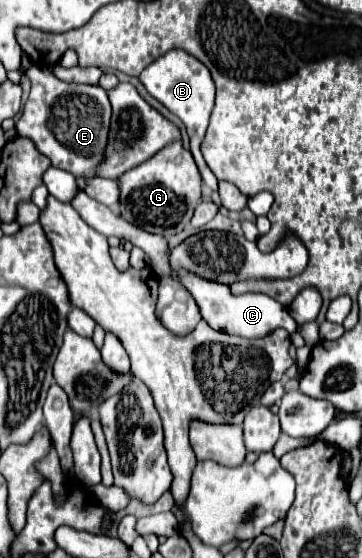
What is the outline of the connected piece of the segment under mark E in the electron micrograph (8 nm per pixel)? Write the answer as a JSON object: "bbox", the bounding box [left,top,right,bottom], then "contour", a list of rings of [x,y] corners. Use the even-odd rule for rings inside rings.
{"bbox":[17,66,111,178],"contour":[[[31,66],[25,70],[31,80],[31,92],[17,120],[17,134],[35,142],[55,168],[67,170],[79,178],[95,178],[97,168],[105,160],[105,148],[111,126],[111,104],[101,86],[69,84],[53,76],[49,68]]]}

